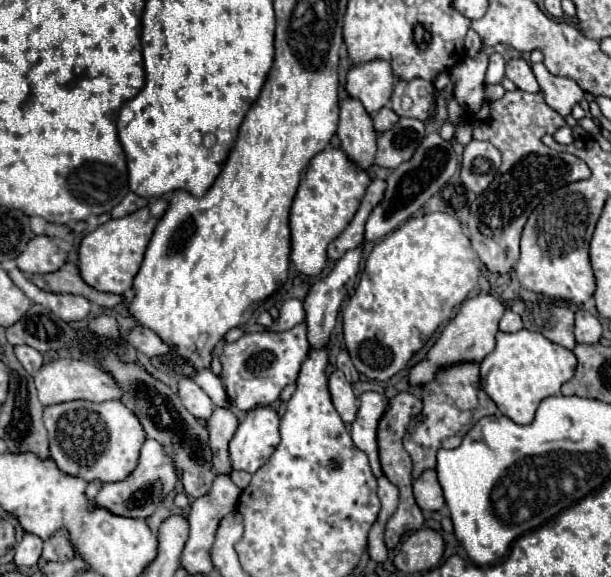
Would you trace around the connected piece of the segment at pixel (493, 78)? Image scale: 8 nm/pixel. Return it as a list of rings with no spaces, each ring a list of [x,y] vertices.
[[[491,54],[489,68],[485,74],[485,84],[501,84],[503,78],[505,78],[505,60],[501,54]]]

